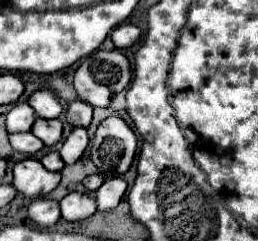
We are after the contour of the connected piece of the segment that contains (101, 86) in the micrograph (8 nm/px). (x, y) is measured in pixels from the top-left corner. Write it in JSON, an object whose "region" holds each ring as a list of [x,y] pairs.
{"region":[[[95,51],[89,57],[83,59],[79,69],[75,71],[75,91],[79,93],[79,99],[89,103],[91,107],[107,107],[111,97],[119,91],[123,91],[131,81],[131,63],[129,59],[119,51]]]}

